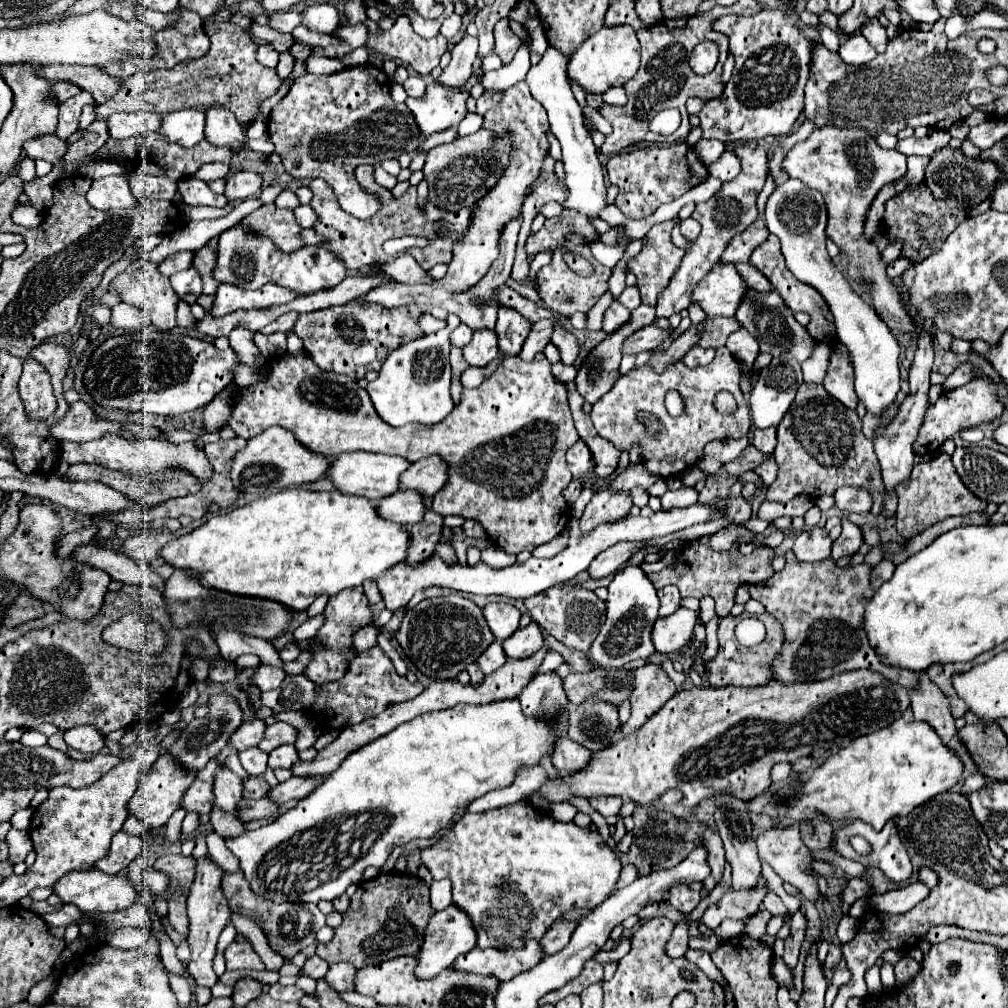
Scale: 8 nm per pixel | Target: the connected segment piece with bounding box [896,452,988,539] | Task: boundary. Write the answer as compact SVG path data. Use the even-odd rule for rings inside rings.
M940 452L936 458L928 462L920 462L914 466L912 476L906 484L898 486L899 503L901 504L901 513L897 513L896 528L899 534L905 539L910 539L932 524L950 518L950 516L960 516L968 514L974 510L984 510L988 504L984 500L978 500L960 480L956 474L950 456Z

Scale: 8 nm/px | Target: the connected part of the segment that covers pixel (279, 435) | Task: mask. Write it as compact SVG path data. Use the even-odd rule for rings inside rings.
M274 426L248 440L246 448L238 452L232 462L232 482L240 492L244 490L250 494L274 494L288 486L298 486L324 478L326 468L330 468L330 458L318 456L316 452L302 448L292 432Z

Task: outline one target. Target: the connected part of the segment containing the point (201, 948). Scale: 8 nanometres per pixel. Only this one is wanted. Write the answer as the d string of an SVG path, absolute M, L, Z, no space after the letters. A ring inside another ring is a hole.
M210 854L196 858L196 878L190 886L190 896L188 896L188 920L190 920L190 932L188 932L190 960L186 964L188 972L198 986L212 988L218 982L218 976L212 970L212 960L216 956L218 936L230 920L230 908L226 904L226 898L222 896L222 868L218 866L218 862L214 862Z

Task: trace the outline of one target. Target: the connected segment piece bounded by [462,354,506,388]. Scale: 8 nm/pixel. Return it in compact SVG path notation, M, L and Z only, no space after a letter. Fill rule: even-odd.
M496 356L486 368L468 368L466 372L462 372L462 386L464 388L476 388L478 384L484 382L484 378L490 378L494 374L494 370L498 368L498 364L506 360L506 356Z

